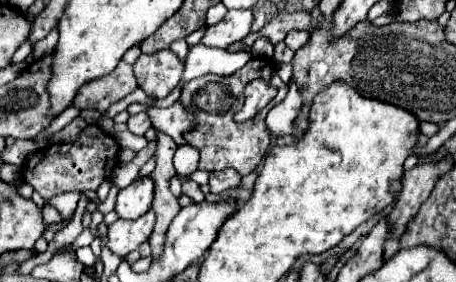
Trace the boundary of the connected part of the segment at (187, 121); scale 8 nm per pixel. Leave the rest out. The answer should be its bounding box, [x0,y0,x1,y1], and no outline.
[147,101,197,145]

